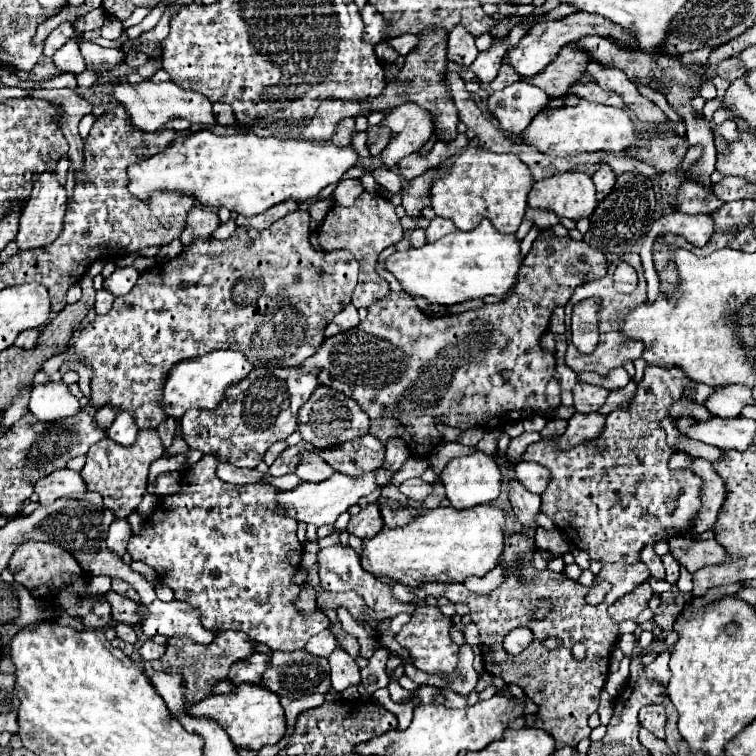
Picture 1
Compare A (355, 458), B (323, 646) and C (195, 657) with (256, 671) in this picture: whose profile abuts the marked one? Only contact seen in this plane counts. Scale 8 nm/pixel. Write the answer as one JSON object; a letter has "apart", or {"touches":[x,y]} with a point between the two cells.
{"A":"apart","B":"apart","C":{"touches":[238,661]}}

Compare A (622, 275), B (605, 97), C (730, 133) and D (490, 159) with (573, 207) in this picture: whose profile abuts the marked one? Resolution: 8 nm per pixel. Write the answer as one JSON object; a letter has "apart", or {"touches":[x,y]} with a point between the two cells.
{"A":"apart","B":"apart","C":"apart","D":{"touches":[528,193]}}

